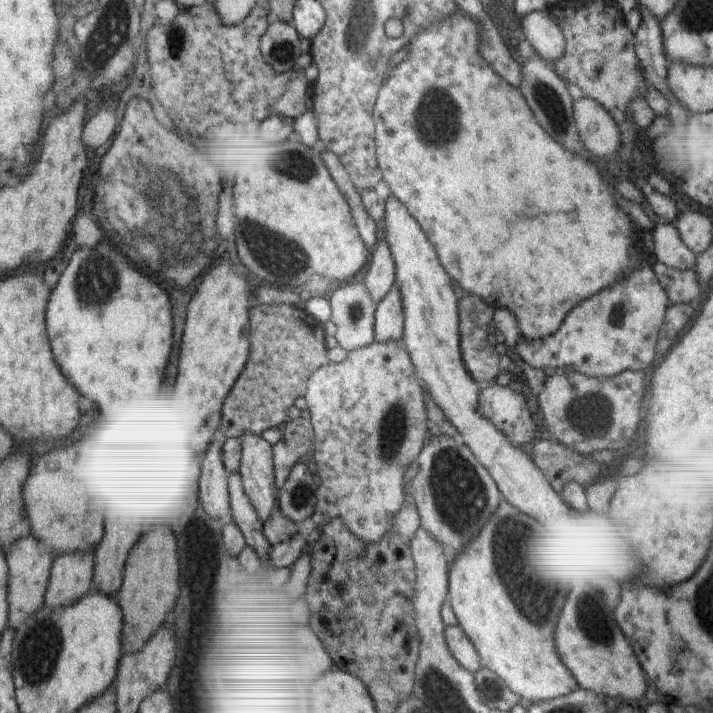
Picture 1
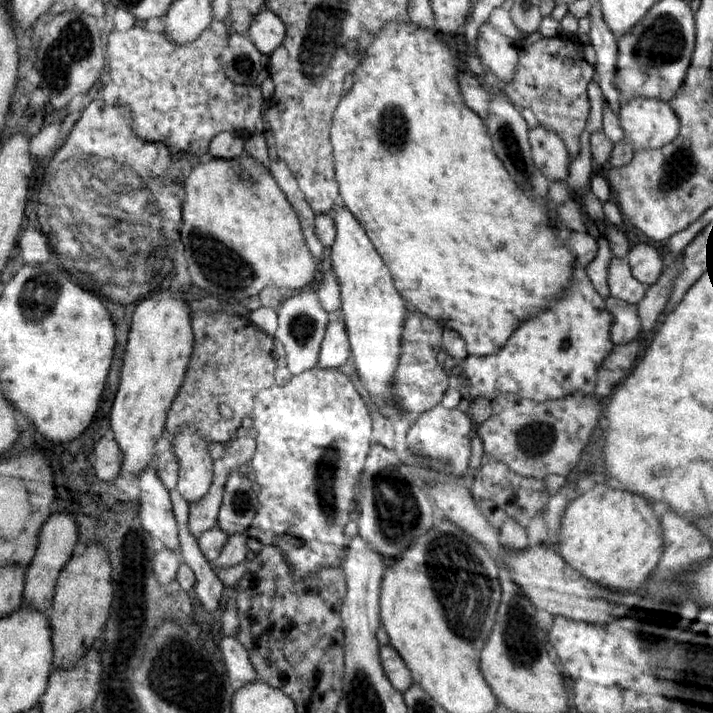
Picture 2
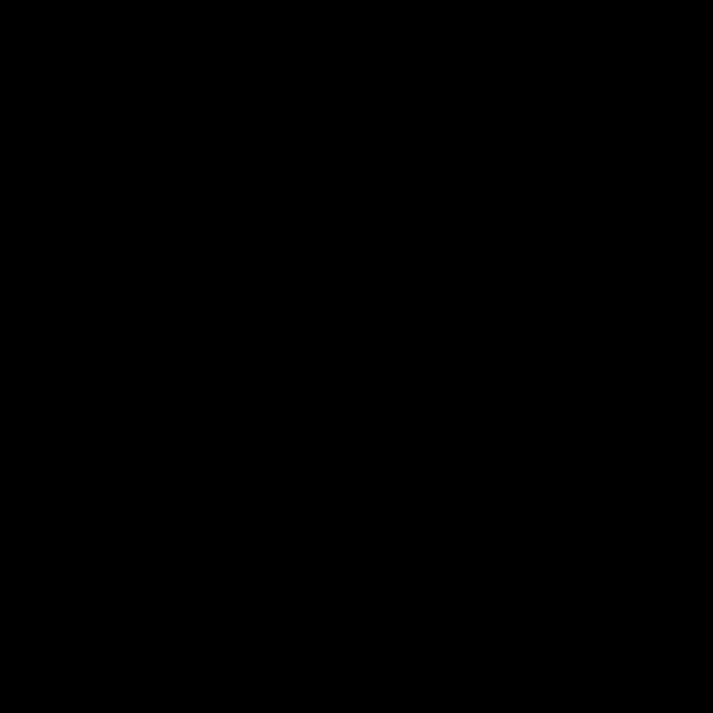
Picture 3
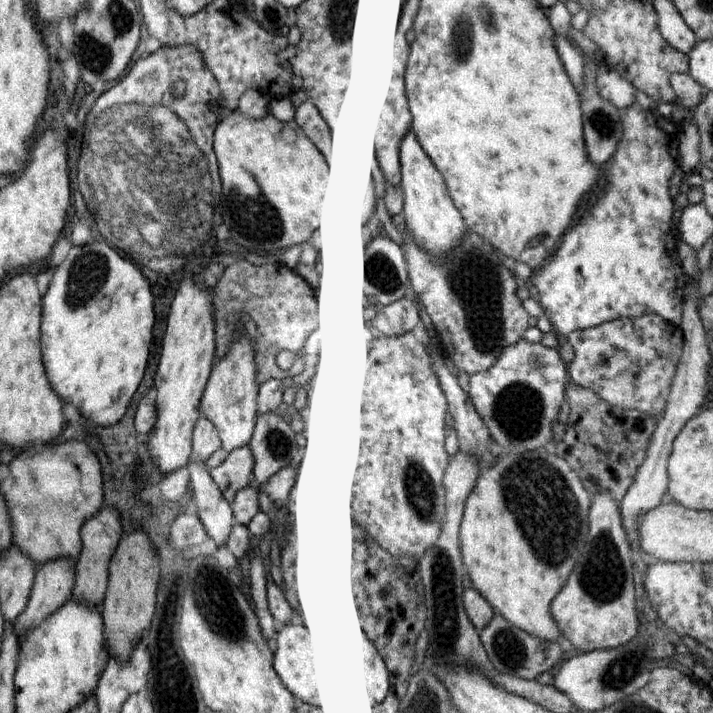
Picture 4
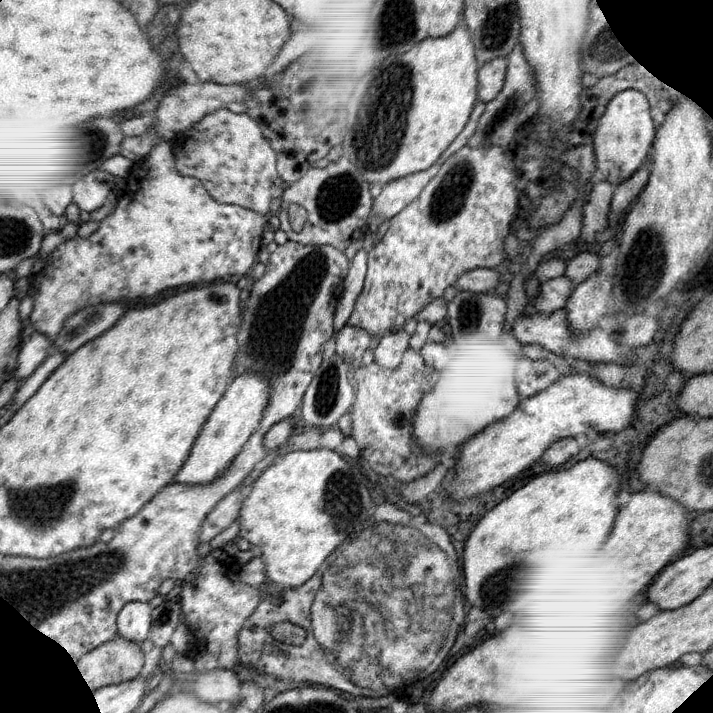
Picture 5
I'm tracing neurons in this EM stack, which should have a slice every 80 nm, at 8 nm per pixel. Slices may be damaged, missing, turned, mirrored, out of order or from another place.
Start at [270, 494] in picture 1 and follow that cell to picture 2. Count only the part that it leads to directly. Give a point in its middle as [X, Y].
[190, 448]

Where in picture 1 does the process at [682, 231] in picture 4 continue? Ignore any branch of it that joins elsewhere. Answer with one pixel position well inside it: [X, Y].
[668, 247]

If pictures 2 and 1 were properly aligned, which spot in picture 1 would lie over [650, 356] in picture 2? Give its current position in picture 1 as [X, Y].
[704, 324]

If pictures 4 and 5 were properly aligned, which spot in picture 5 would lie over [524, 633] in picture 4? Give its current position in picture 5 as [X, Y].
[478, 26]

